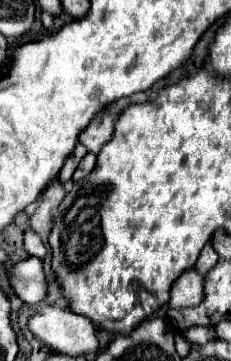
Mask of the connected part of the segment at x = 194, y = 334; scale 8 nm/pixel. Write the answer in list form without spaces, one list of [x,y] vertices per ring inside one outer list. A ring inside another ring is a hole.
[[[188,329],[186,331],[186,337],[184,337],[188,343],[204,343],[208,339],[214,339],[214,333],[212,329]]]

